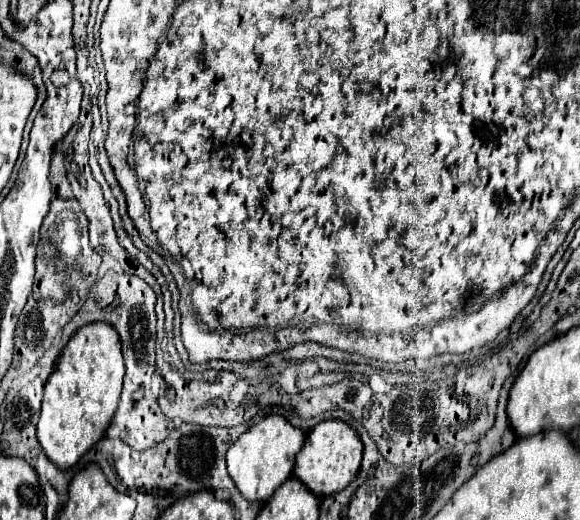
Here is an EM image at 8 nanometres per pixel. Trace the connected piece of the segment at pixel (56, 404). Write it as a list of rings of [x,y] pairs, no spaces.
[[[90,323],[74,333],[64,347],[54,373],[48,377],[38,421],[38,441],[58,469],[72,467],[98,439],[104,437],[118,407],[124,359],[118,333],[110,323]]]

